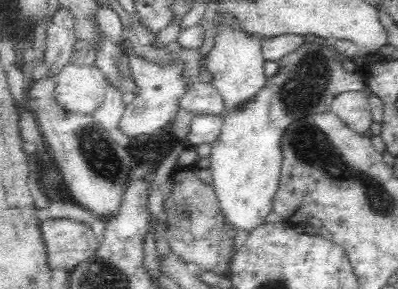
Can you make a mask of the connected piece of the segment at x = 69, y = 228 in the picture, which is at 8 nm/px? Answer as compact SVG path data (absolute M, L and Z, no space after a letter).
M54 219L42 221L41 225L52 268L66 265L72 270L79 262L90 259L102 243L99 229L83 222Z

